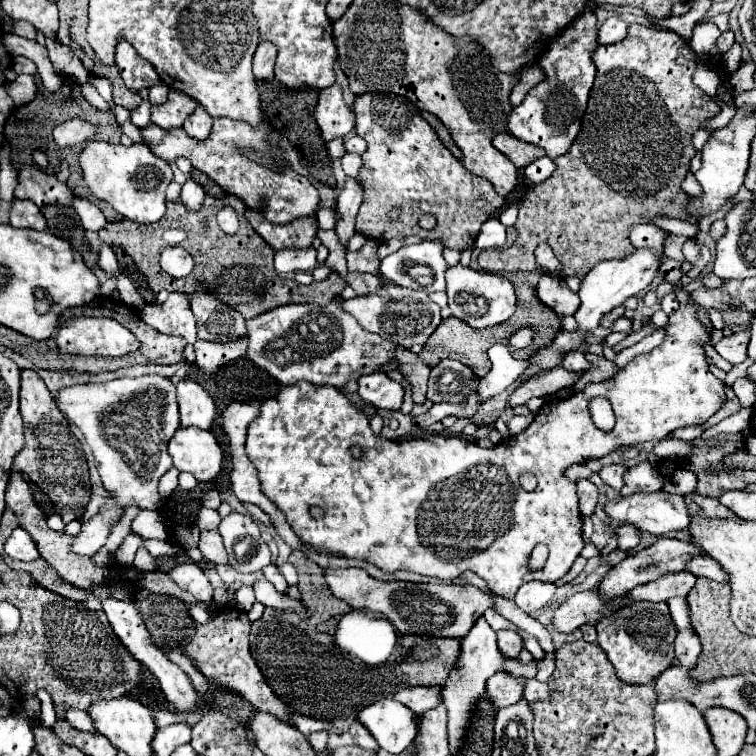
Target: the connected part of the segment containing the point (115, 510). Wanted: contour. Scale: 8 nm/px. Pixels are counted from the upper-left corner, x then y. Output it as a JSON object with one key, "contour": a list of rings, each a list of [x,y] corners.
{"contour":[[[106,497],[102,511],[96,517],[92,517],[90,521],[84,521],[80,533],[72,541],[72,551],[76,555],[92,557],[106,543],[106,537],[112,529],[112,521],[116,519],[116,515],[122,512],[123,509],[114,503],[112,497]]]}

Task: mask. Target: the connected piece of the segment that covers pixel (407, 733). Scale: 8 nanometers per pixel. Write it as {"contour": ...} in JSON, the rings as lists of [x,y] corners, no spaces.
{"contour":[[[380,699],[364,707],[358,719],[388,753],[402,753],[418,733],[416,715],[396,699]]]}

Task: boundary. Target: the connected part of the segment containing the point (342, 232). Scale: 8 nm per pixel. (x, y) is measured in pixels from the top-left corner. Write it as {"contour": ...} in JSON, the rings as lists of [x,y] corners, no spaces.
{"contour":[[[346,179],[344,189],[340,191],[338,203],[336,203],[336,233],[342,239],[342,243],[348,241],[348,237],[354,235],[354,221],[356,221],[356,213],[358,207],[362,203],[362,187],[358,183],[358,179]]]}

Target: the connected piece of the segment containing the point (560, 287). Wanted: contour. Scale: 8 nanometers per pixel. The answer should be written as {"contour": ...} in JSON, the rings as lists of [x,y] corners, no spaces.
{"contour":[[[542,275],[536,293],[542,299],[542,303],[548,305],[552,311],[556,311],[560,317],[576,315],[576,311],[580,307],[578,295],[574,295],[568,289],[568,285],[564,283],[564,279],[560,279],[560,277],[554,279],[554,277]]]}

